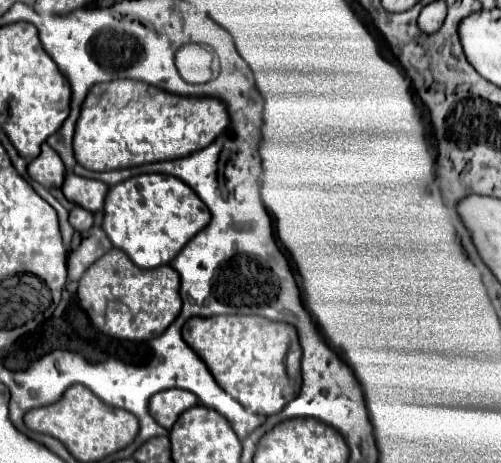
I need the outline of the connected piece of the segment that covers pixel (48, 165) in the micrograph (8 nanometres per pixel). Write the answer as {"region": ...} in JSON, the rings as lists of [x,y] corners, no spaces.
{"region":[[[44,143],[42,153],[28,165],[28,173],[40,185],[52,189],[52,187],[62,187],[66,177],[66,167],[60,155],[48,143]]]}

